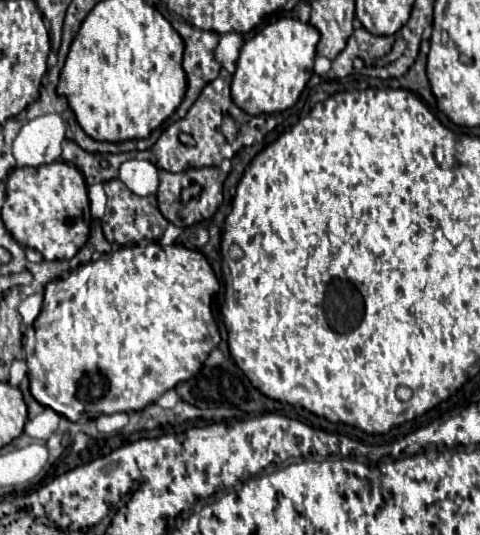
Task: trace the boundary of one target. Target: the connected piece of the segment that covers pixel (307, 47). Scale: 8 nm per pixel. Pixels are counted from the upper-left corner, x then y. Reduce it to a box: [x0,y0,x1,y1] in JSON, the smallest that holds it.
[231,18,319,114]

